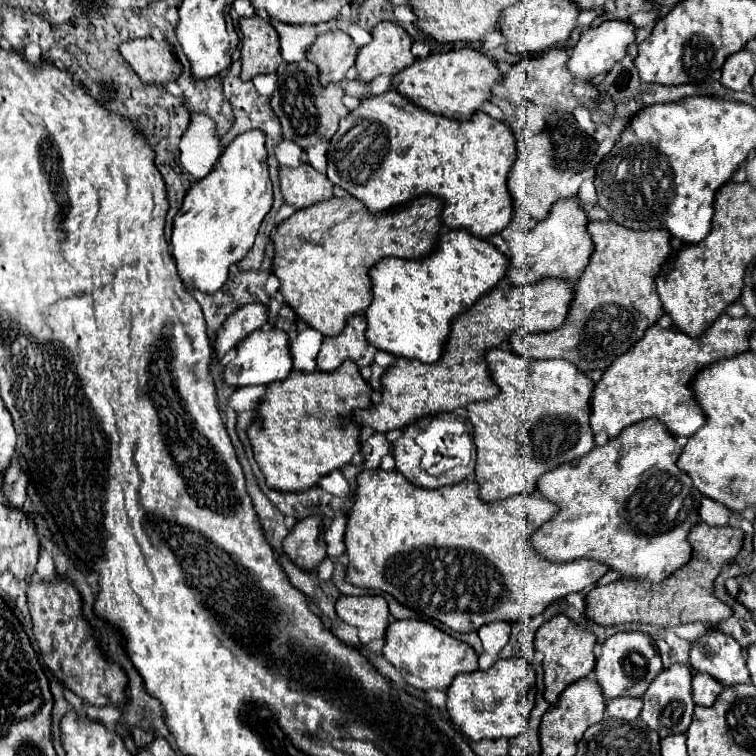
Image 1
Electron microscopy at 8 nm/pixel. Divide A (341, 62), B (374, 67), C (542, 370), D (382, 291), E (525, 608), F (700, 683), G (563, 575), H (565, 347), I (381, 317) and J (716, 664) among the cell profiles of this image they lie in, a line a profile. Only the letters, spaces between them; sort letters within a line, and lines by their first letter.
A
B
C
D I
E G
F
H
J

